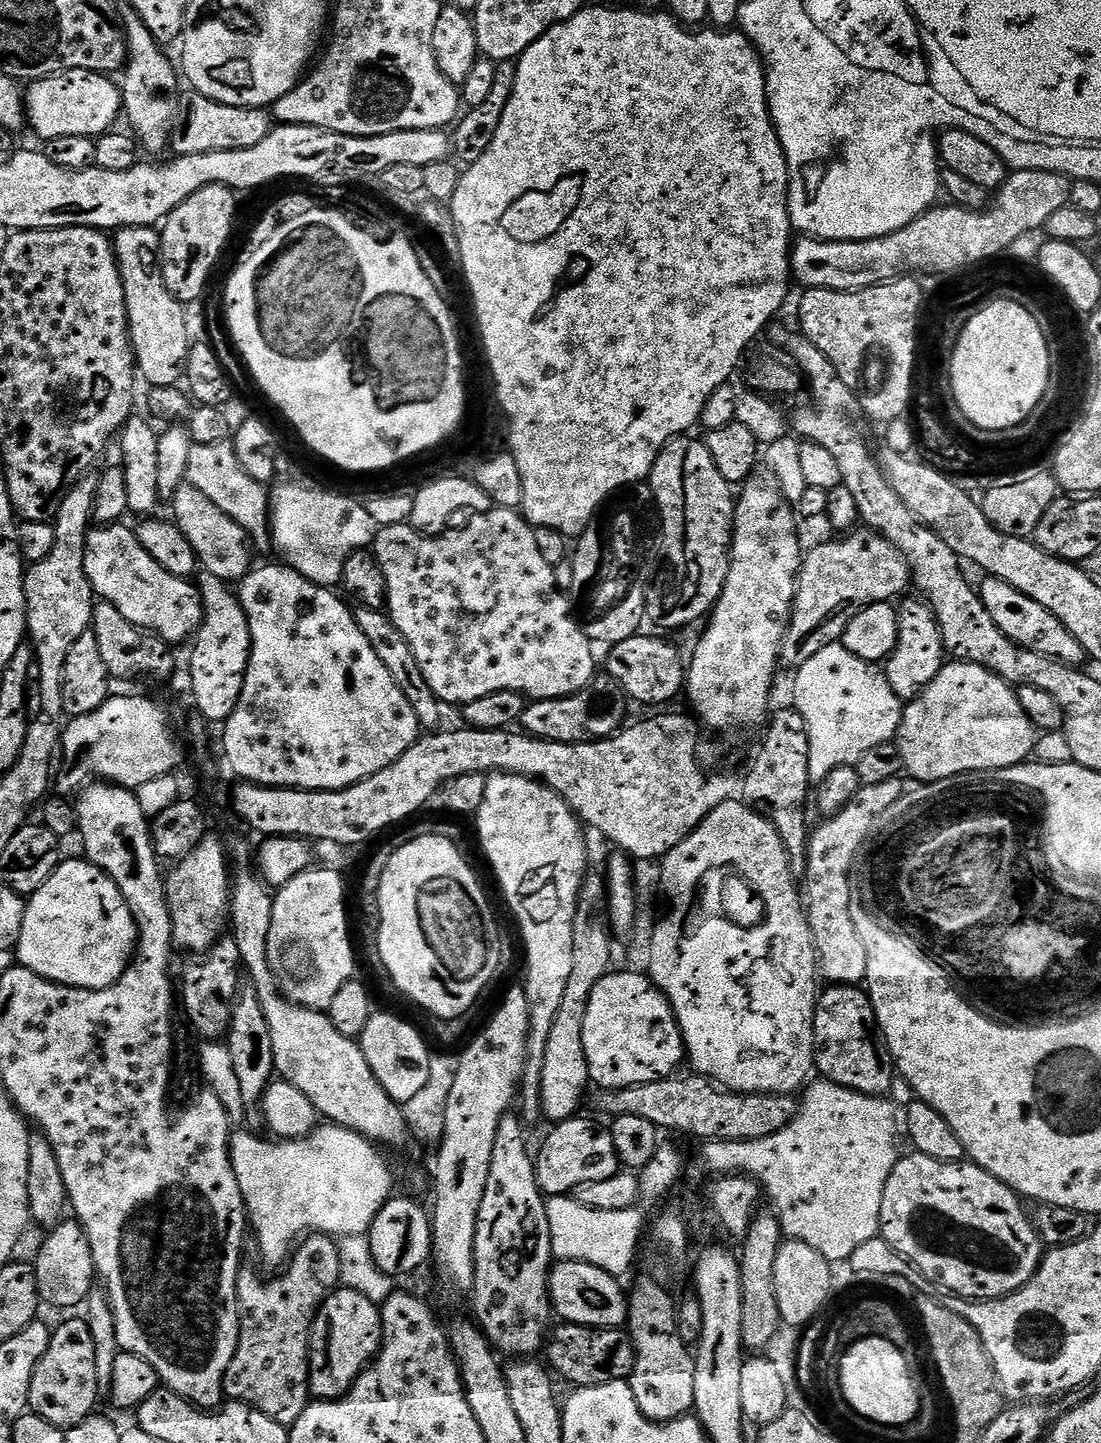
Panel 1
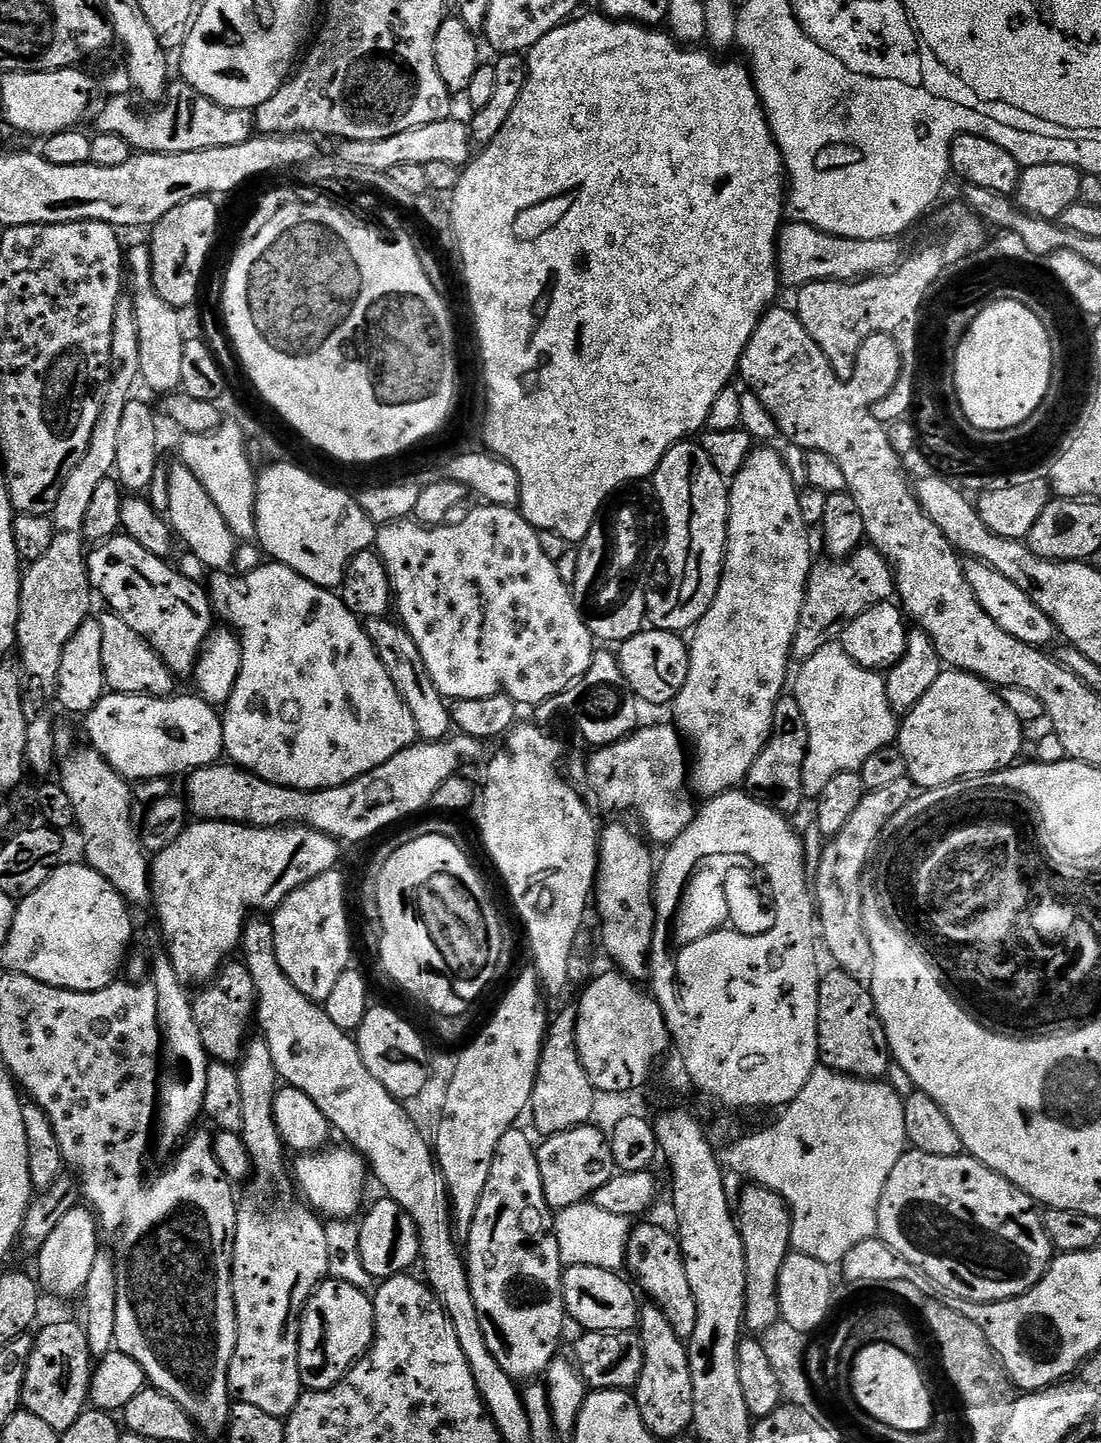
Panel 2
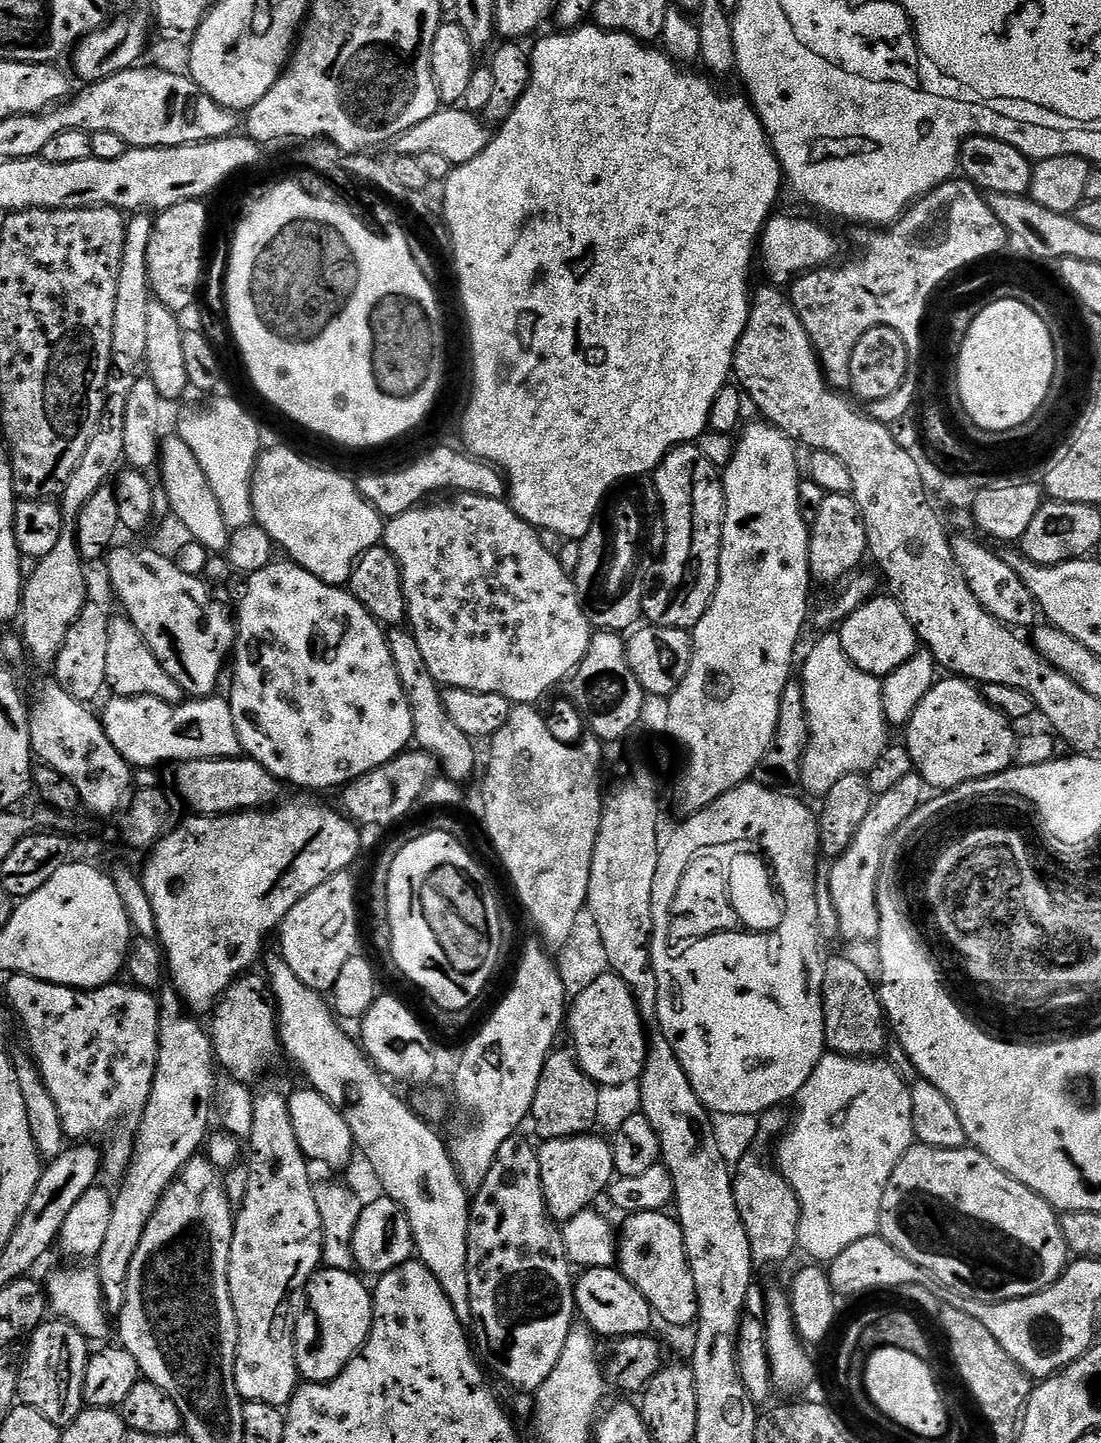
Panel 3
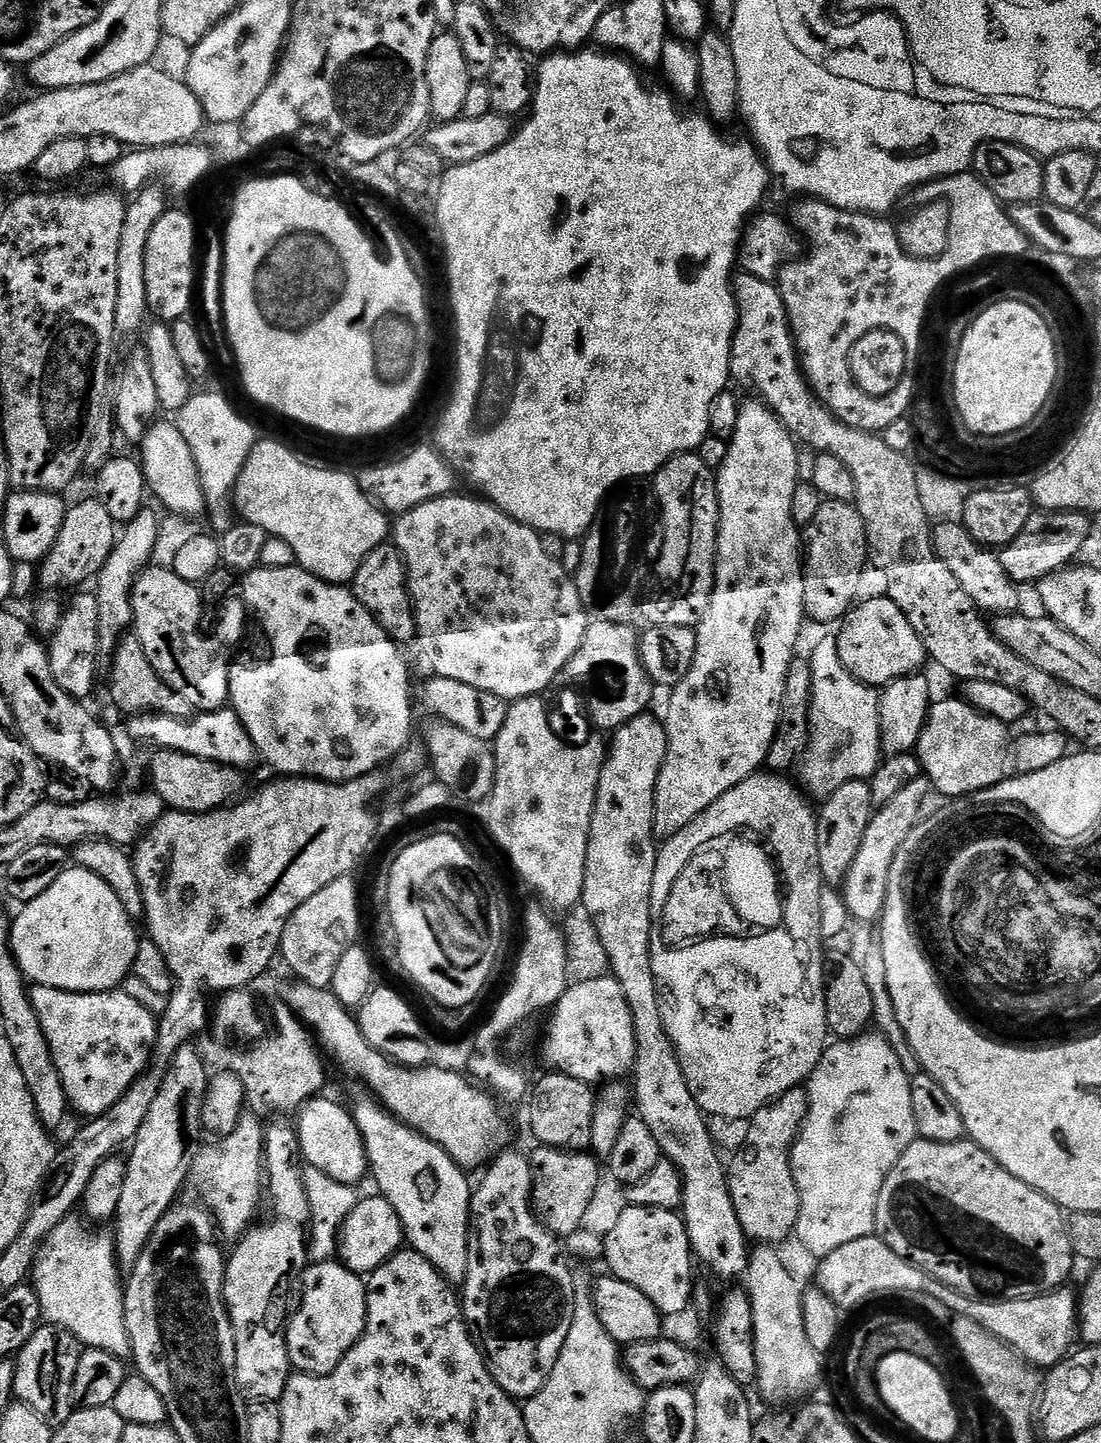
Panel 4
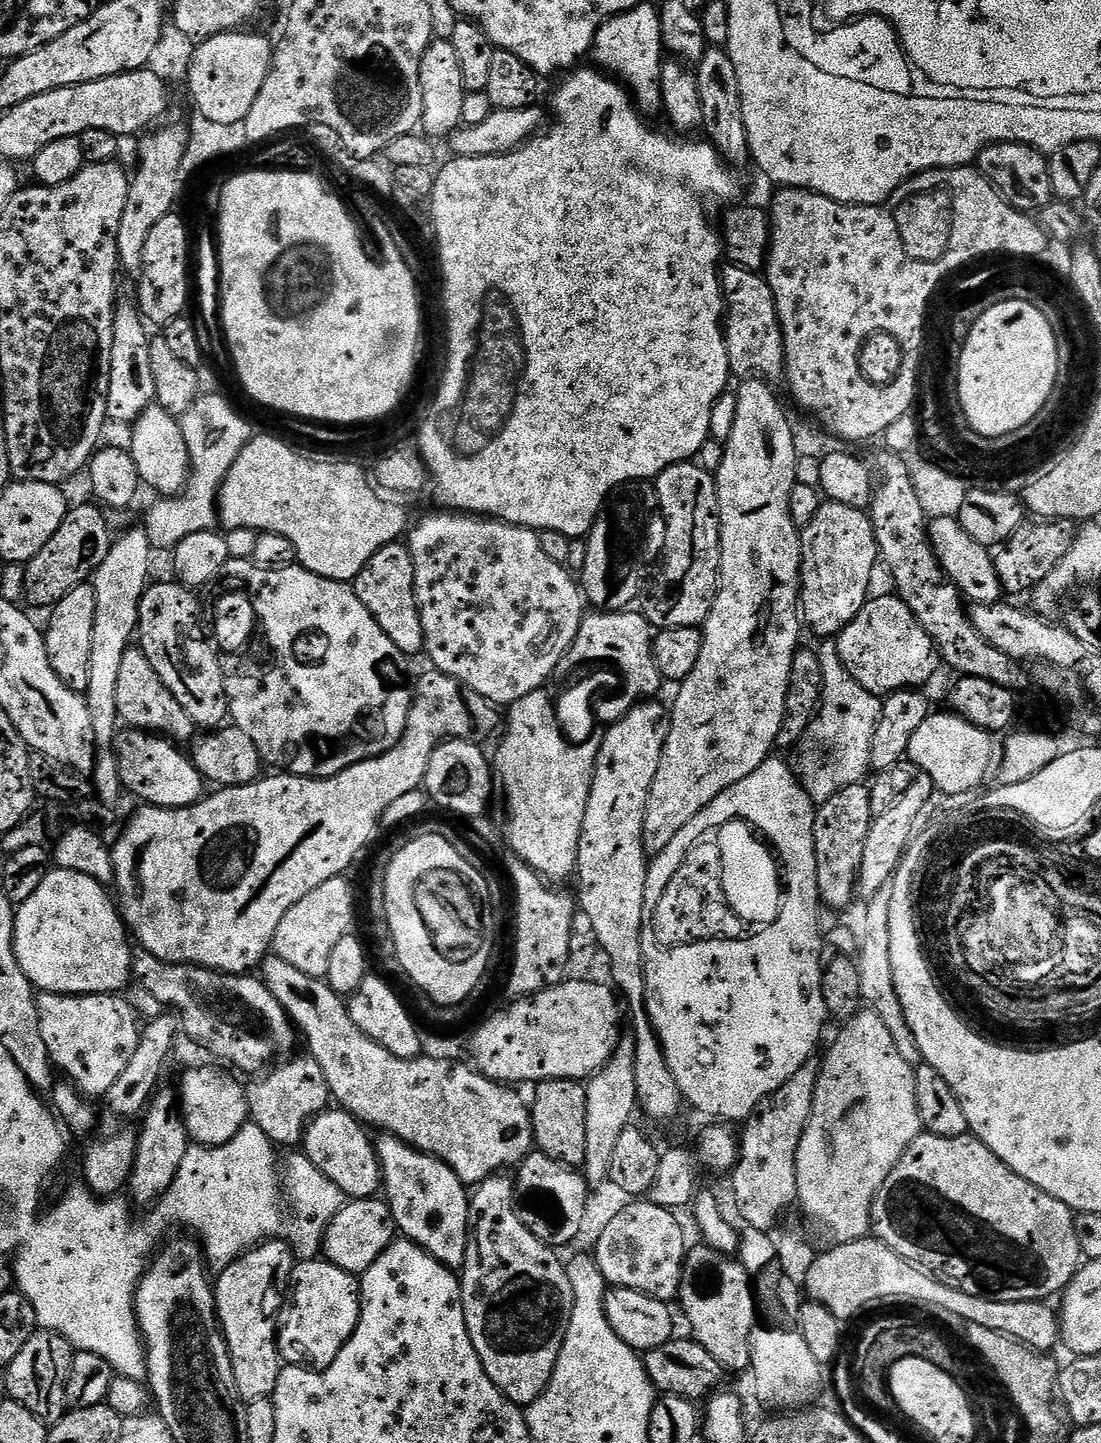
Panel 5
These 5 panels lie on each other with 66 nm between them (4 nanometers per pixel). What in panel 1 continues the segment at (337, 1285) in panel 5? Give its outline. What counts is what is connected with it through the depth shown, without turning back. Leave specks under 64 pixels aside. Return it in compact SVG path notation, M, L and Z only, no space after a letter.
M339 1287L324 1299L308 1339L308 1391L318 1400L336 1400L354 1386L364 1369L375 1360L382 1342L380 1305L358 1294L358 1290Z

